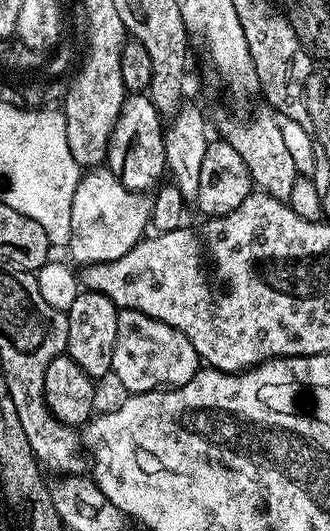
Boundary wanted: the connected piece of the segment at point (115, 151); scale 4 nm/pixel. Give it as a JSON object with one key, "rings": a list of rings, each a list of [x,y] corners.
{"rings":[[[126,95],[123,110],[119,110],[119,118],[111,130],[107,167],[121,185],[132,192],[145,194],[156,189],[162,183],[167,172],[165,167],[165,128],[163,127],[163,117],[155,110],[148,95]]]}

